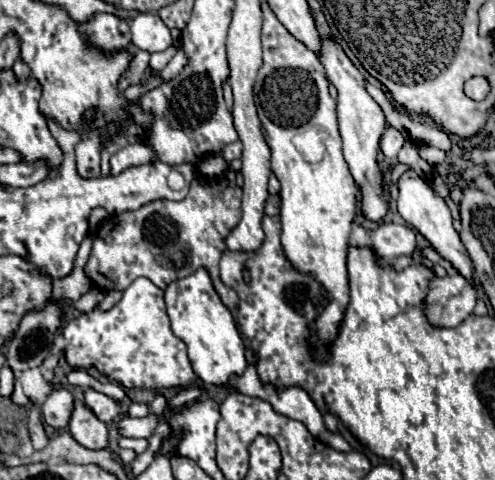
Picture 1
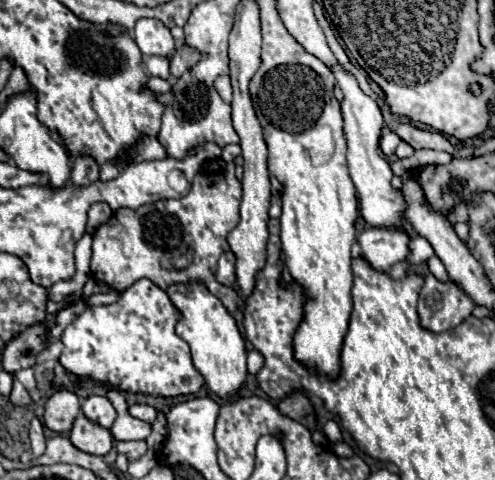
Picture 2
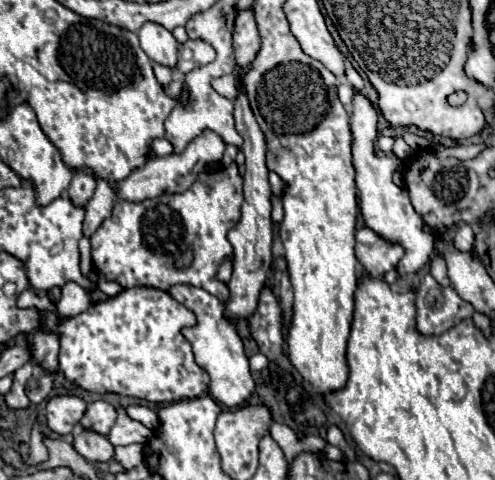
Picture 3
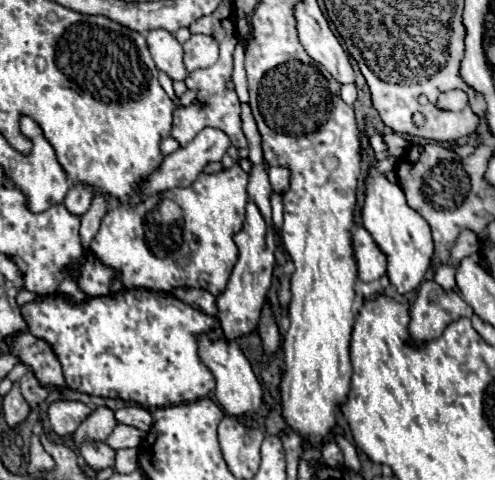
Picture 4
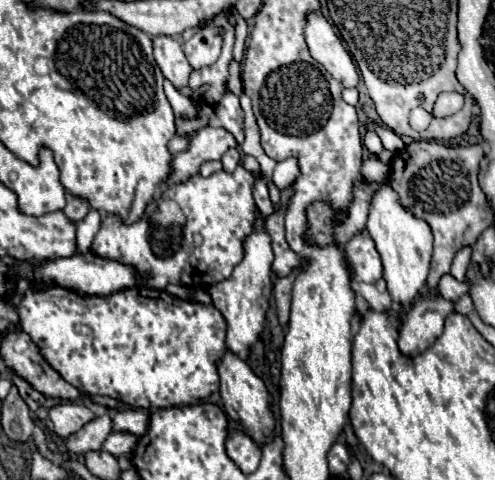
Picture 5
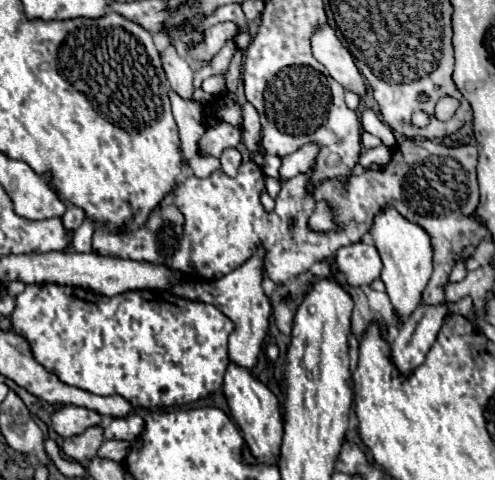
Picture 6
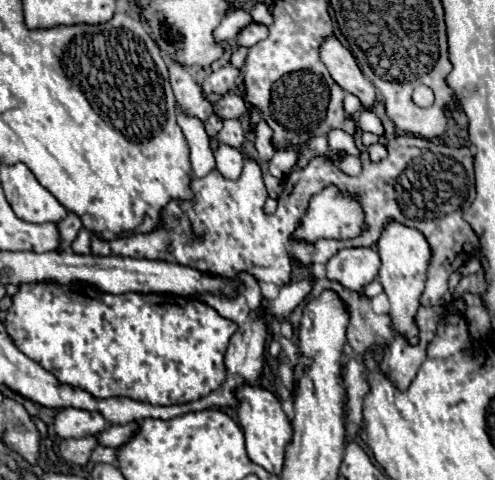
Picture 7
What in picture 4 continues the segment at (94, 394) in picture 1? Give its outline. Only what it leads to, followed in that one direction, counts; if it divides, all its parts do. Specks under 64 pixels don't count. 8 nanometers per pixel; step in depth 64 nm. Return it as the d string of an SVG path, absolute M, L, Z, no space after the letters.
M100 406L92 410L92 414L86 420L82 420L78 430L72 434L74 442L80 444L80 440L106 440L116 424L118 422L114 418L114 412L106 406Z

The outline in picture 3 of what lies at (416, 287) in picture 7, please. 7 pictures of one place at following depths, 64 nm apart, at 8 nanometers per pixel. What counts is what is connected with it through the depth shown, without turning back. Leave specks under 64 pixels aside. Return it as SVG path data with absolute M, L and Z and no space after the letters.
M356 88L352 96L350 108L350 132L352 132L352 164L356 172L356 188L360 192L360 210L368 228L386 240L400 242L406 250L404 258L398 262L398 274L416 274L424 264L428 264L434 254L434 238L424 232L422 218L410 204L406 188L400 188L392 182L392 174L396 172L400 160L394 158L378 158L376 156L376 128L378 128L378 112L372 102L362 96Z

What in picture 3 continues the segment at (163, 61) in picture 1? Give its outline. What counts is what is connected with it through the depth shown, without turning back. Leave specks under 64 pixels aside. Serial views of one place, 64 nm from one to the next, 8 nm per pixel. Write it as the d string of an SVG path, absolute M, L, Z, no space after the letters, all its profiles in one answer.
M154 62L154 64L152 64L152 68L154 68L154 76L156 76L156 80L158 80L160 84L168 86L168 84L170 84L170 80L172 80L172 70L170 70L168 66L158 64L158 62Z

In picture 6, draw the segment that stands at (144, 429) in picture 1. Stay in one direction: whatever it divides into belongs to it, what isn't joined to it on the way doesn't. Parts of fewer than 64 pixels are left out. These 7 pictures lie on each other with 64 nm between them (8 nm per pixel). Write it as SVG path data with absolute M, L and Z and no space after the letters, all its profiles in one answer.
M104 440L104 444L98 450L98 456L100 458L110 458L110 460L122 464L130 446L132 446L132 442L126 442L126 440Z

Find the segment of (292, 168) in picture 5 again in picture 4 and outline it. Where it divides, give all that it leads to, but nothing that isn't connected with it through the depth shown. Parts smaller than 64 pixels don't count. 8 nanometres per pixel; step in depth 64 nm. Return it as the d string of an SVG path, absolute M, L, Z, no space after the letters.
M270 168L270 184L272 190L278 194L284 194L288 190L288 170L286 168Z

